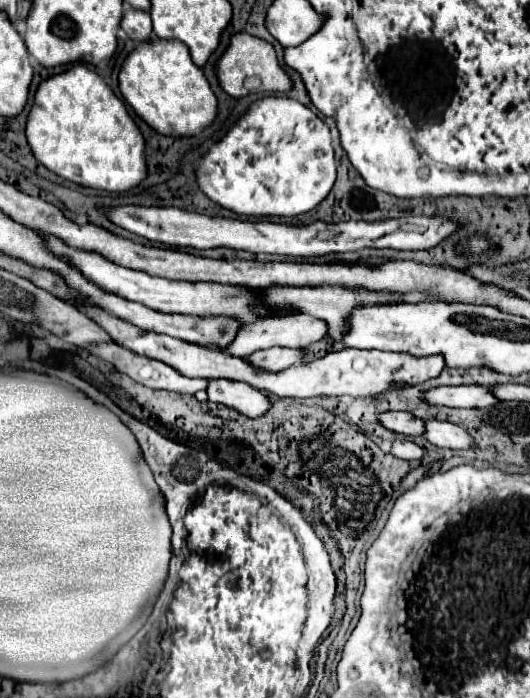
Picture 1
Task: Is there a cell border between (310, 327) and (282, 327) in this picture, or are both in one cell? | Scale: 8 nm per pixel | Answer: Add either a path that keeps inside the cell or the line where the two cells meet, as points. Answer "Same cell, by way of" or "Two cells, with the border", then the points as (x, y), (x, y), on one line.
Same cell, by way of (296, 327)

